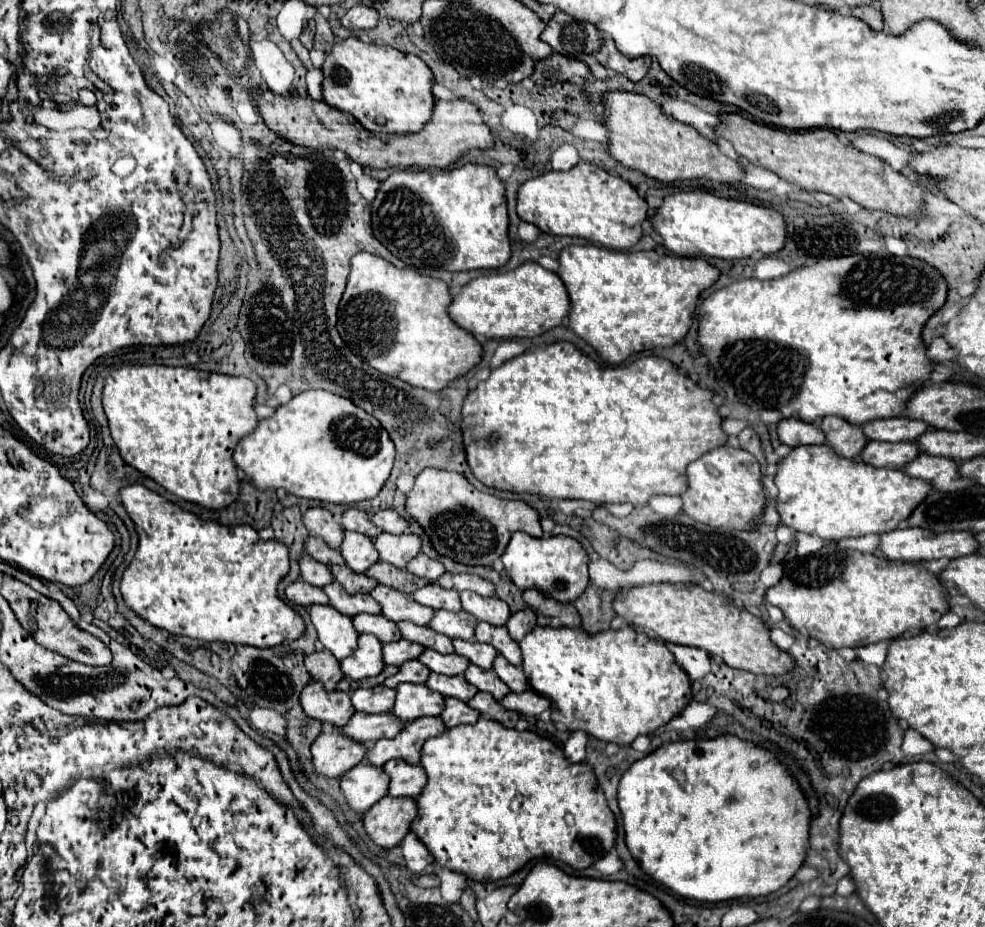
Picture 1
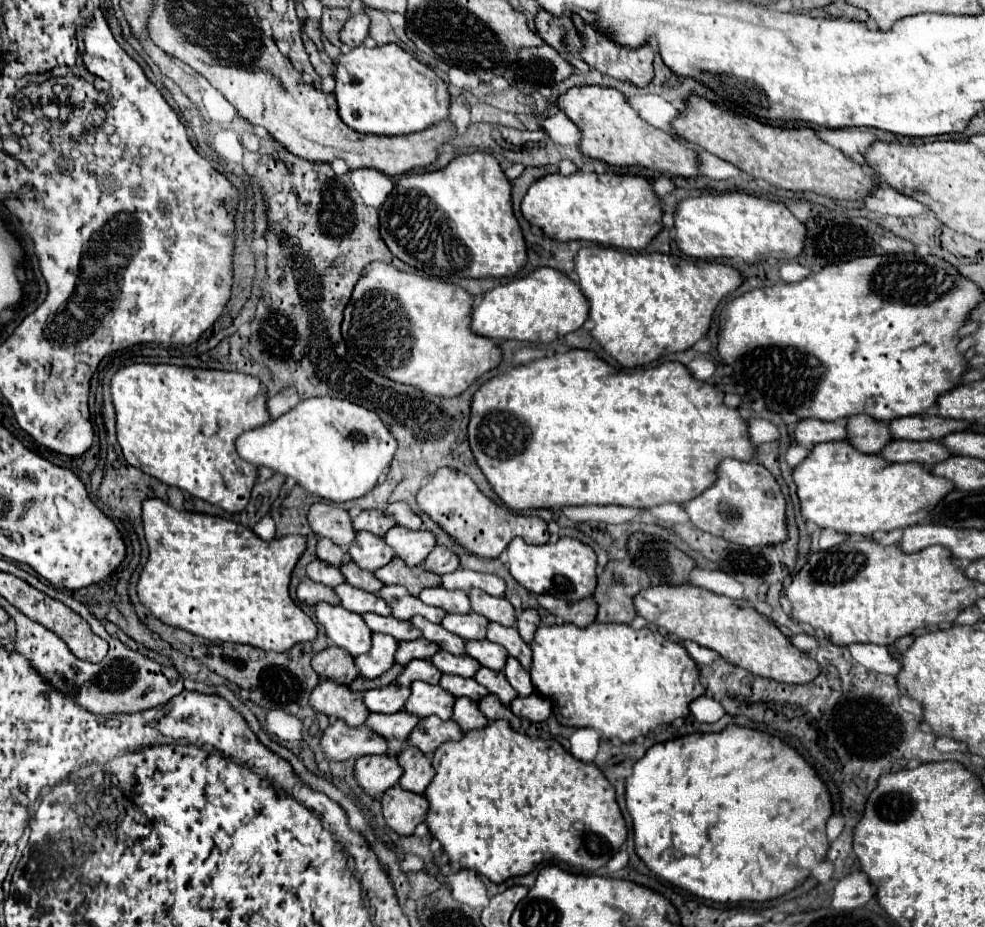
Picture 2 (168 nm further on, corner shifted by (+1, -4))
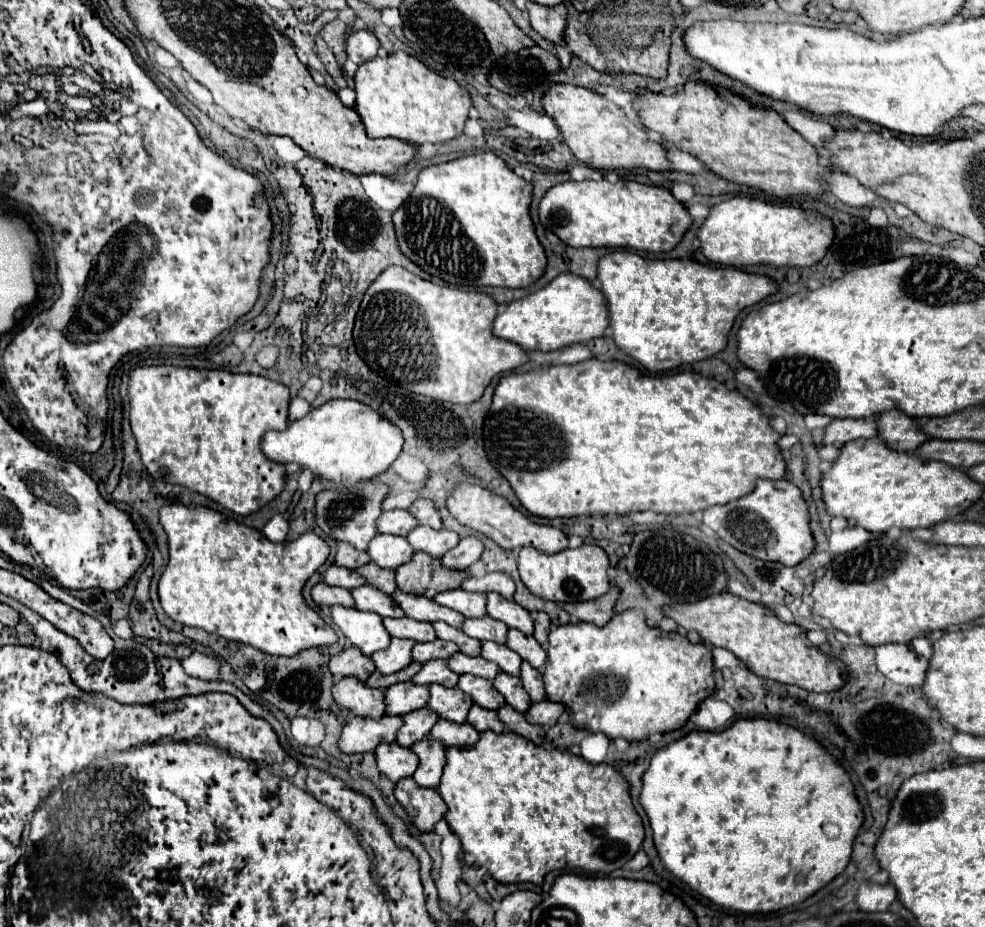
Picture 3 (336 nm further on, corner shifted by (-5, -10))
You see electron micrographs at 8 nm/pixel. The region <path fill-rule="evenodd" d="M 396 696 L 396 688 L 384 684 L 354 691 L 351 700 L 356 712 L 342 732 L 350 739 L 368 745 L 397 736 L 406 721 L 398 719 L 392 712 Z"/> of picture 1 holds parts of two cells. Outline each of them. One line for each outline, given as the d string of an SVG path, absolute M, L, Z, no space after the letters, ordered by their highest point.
M382 684L357 689L352 693L351 700L356 712L380 714L392 712L396 696L396 688L385 687Z
M355 712L344 725L342 732L346 737L359 741L359 743L372 745L384 738L397 736L406 721L398 719L393 712L368 714Z

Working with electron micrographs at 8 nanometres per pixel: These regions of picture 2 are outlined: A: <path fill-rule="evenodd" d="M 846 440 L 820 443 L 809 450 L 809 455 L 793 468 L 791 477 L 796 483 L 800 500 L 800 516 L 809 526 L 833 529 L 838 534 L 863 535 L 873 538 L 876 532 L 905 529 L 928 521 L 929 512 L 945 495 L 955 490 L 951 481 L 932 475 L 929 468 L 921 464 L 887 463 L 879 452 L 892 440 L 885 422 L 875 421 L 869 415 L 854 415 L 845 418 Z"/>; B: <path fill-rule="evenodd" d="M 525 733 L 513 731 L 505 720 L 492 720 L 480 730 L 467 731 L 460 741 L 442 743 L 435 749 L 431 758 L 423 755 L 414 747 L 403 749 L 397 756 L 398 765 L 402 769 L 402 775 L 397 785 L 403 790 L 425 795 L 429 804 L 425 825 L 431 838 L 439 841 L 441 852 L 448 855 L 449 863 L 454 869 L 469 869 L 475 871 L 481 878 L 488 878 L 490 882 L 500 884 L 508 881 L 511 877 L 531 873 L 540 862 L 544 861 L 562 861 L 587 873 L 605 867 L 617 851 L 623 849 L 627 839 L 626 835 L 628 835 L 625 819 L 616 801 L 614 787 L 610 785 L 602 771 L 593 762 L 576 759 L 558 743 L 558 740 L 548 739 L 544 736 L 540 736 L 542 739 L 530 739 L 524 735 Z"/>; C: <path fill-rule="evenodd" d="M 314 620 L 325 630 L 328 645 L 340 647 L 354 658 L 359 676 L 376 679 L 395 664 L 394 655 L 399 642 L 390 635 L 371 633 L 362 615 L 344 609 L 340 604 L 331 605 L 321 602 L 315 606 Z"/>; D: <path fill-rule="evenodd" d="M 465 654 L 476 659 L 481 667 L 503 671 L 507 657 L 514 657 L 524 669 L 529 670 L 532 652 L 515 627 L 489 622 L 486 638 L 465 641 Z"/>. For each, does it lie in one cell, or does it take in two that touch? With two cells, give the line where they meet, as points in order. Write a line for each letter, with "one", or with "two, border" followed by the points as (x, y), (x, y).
A: two, border (846, 439), (851, 446), (860, 452), (878, 454)
B: two, border (431, 758), (430, 764), (434, 774), (423, 793)
C: two, border (371, 633), (370, 646), (367, 651), (354, 658)
D: two, border (485, 638), (499, 644), (508, 655)

